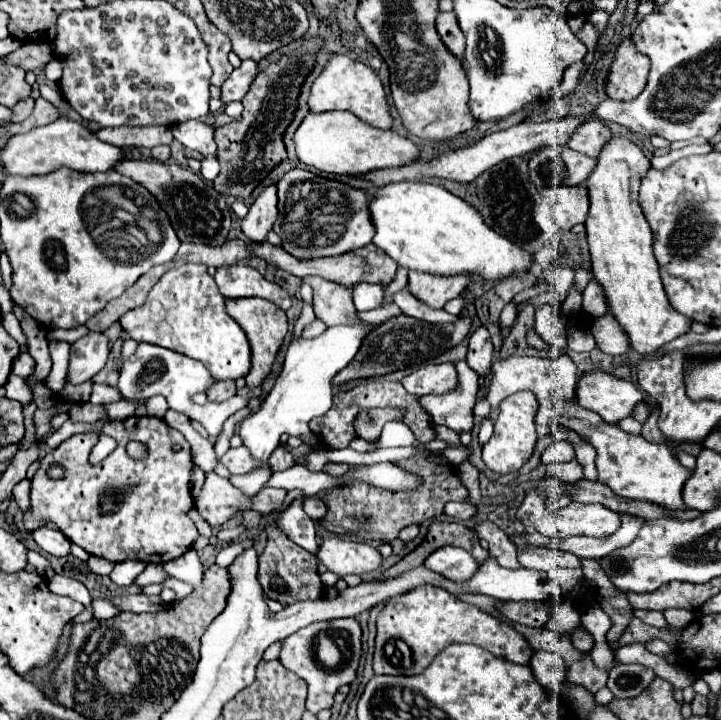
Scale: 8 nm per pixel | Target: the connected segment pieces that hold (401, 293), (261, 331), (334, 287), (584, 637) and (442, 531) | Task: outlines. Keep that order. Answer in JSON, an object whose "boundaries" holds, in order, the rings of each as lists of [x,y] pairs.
{"boundaries":[[[[404,288],[404,290],[398,290],[394,294],[394,302],[398,304],[398,308],[408,314],[408,316],[414,316],[418,320],[424,320],[424,322],[432,322],[432,324],[444,324],[444,322],[456,322],[454,316],[450,316],[448,312],[444,310],[434,310],[434,308],[428,308],[424,306],[422,300],[418,298],[412,298],[412,294]]],[[[240,298],[240,300],[226,300],[226,310],[228,314],[244,328],[248,340],[250,340],[250,346],[252,346],[252,370],[248,372],[246,376],[246,386],[252,390],[252,388],[258,388],[264,378],[272,372],[272,364],[276,360],[276,354],[284,342],[284,336],[288,332],[288,326],[286,326],[286,314],[282,308],[274,306],[272,302],[268,300],[262,300],[262,298]]],[[[304,276],[302,282],[312,286],[316,318],[320,318],[326,326],[350,324],[358,320],[356,308],[352,304],[352,288],[328,282],[318,276]]],[[[580,626],[580,628],[576,628],[572,634],[570,634],[570,642],[572,642],[572,646],[578,650],[578,652],[582,652],[582,654],[588,654],[590,650],[592,650],[592,646],[594,646],[594,638]]],[[[434,522],[430,526],[424,542],[414,552],[404,556],[396,566],[386,570],[384,578],[386,576],[398,576],[406,570],[422,566],[424,558],[428,558],[430,552],[434,552],[442,546],[460,546],[460,548],[468,550],[474,556],[474,560],[478,562],[478,566],[482,566],[488,560],[488,550],[484,550],[478,544],[478,536],[472,530],[468,530],[464,524],[460,524],[460,522]]]]}

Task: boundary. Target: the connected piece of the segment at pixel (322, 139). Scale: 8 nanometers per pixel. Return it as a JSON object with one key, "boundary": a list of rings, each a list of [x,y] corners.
{"boundary":[[[322,112],[308,114],[298,126],[294,144],[298,160],[328,174],[362,174],[388,166],[404,166],[418,160],[418,144],[394,130],[380,130],[360,122],[352,112]]]}

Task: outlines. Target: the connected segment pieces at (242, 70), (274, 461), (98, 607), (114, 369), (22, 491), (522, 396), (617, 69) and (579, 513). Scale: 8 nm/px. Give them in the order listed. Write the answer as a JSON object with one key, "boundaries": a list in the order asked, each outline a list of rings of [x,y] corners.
{"boundaries":[[[[244,60],[240,68],[236,68],[230,78],[222,84],[220,88],[220,100],[224,104],[230,104],[230,102],[240,102],[244,98],[244,94],[248,92],[250,84],[254,82],[258,74],[258,62],[250,62],[250,60]]],[[[278,446],[276,450],[274,450],[274,454],[270,456],[270,468],[274,470],[274,472],[280,472],[280,470],[288,470],[290,466],[294,466],[296,462],[294,462],[294,458],[292,458],[292,454],[284,448],[284,446]]],[[[94,600],[94,612],[96,612],[96,616],[98,618],[102,618],[102,620],[108,620],[108,618],[114,618],[114,616],[118,616],[122,610],[118,608],[118,606],[114,606],[114,604],[110,604],[110,602],[106,602],[106,600]]],[[[122,338],[114,340],[112,344],[112,350],[110,350],[110,358],[106,362],[106,366],[94,374],[92,382],[100,382],[100,384],[110,384],[110,386],[116,386],[118,382],[118,374],[120,374],[120,366],[122,366],[122,356],[120,356],[120,350],[122,350]]],[[[22,480],[22,482],[18,482],[18,484],[14,486],[12,496],[14,496],[14,500],[18,502],[18,506],[22,508],[22,512],[28,512],[28,506],[30,506],[28,494],[30,494],[30,480]]],[[[516,392],[500,404],[500,412],[494,422],[494,434],[490,442],[482,448],[482,460],[492,472],[512,474],[518,472],[528,462],[538,440],[536,424],[534,424],[536,412],[538,412],[538,400],[532,392]]],[[[630,38],[624,40],[614,54],[610,78],[606,84],[608,96],[620,102],[638,98],[638,94],[642,94],[646,86],[648,68],[650,68],[650,60],[636,50]]],[[[572,502],[570,506],[546,514],[538,520],[536,530],[550,538],[568,538],[568,536],[594,536],[606,538],[620,528],[620,514],[602,506],[602,504],[580,504]]]]}

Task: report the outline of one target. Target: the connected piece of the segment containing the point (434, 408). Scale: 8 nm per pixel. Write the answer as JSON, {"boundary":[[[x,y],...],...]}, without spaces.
{"boundary":[[[464,360],[454,362],[458,374],[458,386],[446,394],[429,394],[419,398],[422,406],[432,412],[436,424],[442,424],[456,434],[472,432],[474,416],[472,408],[476,404],[476,394],[480,388],[478,374],[468,368]]]}

